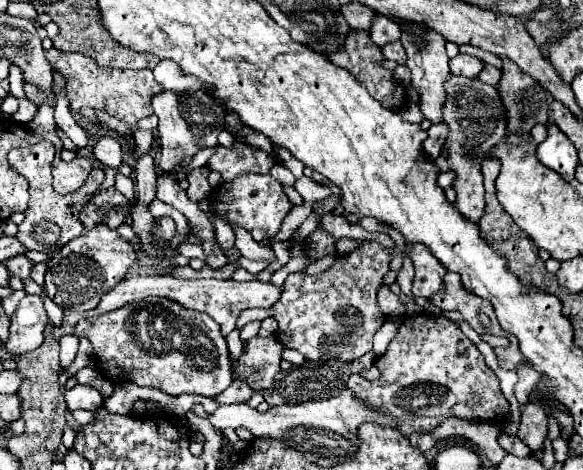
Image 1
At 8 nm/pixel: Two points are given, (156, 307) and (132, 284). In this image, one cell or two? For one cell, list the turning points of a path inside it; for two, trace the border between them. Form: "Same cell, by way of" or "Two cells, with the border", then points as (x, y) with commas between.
Two cells, with the border (97, 315), (114, 311), (127, 303), (141, 302), (146, 298), (157, 296), (170, 299), (181, 307), (185, 307), (185, 309), (206, 313), (210, 316)

